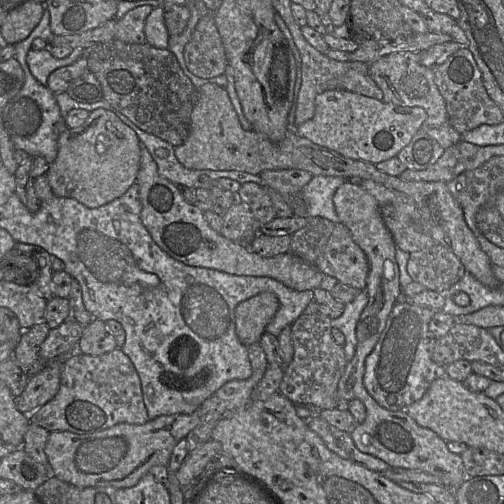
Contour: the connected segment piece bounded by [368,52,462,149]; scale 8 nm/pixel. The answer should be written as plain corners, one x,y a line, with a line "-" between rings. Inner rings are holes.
421,52
392,53
371,62
368,65
369,73
381,89
384,102
398,106
423,108
427,118
421,125
420,131
425,132
444,149
447,149
462,140
462,136
450,123
445,100
434,80
434,70
422,65
420,56

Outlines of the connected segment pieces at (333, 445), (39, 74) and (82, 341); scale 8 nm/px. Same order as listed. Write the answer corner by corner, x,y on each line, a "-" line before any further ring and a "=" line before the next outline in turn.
311,416
304,419
307,426
320,436
328,449
343,459
352,460
369,470
381,473
390,468
383,460
363,453
355,446
350,434
321,419
=
75,47
64,58
53,57
47,49
40,51
30,50
27,53
27,64
32,75
42,84
46,85
49,75
57,68
67,66
84,55
85,48
=
93,318
89,324
83,326
75,351
86,355
98,356
108,353
116,347
115,338
106,328
105,323

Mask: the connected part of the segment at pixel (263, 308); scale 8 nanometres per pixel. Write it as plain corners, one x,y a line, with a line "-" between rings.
263,292
240,302
235,309
235,331
246,346
259,342
279,308
275,294

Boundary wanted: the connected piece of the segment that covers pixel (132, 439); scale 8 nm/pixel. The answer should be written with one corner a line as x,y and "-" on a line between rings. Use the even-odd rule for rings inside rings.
197,412
161,415
144,424
116,424
92,434
50,432
44,452
53,476
77,487
130,488
151,467
167,467
175,445
200,423

